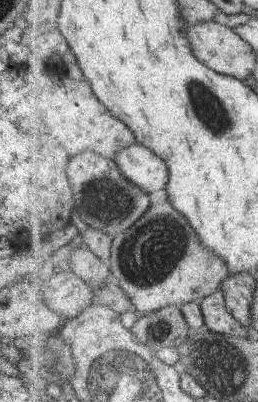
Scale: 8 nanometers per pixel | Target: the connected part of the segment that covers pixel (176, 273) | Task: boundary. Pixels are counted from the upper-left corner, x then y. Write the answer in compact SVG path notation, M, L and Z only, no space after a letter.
M169 201L150 204L131 229L114 237L109 265L118 284L138 314L158 312L168 306L199 301L217 291L230 273L227 261L209 249L193 225Z

